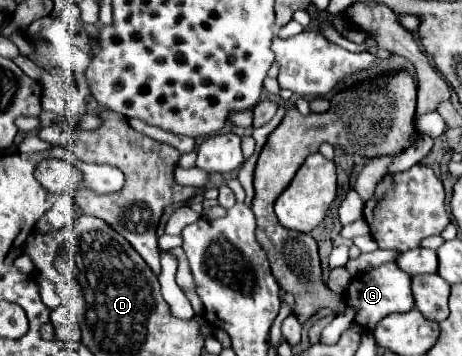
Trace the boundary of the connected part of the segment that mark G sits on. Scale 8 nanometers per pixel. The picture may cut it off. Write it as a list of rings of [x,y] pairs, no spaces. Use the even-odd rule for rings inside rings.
[[[395,262],[377,266],[369,272],[363,272],[363,274],[355,274],[347,286],[345,302],[349,302],[349,306],[353,306],[353,310],[357,310],[353,322],[357,326],[361,326],[363,332],[373,332],[381,318],[385,318],[393,312],[407,312],[413,308],[411,276],[405,274],[403,270],[399,270]]]

